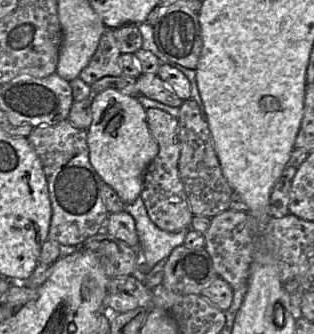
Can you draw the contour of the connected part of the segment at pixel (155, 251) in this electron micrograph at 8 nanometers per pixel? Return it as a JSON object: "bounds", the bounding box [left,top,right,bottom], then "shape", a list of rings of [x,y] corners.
{"bounds":[124,197,190,283],"shape":[[[142,197],[124,204],[124,210],[135,220],[139,239],[139,266],[133,275],[142,283],[150,270],[160,261],[167,260],[171,252],[184,245],[190,229],[167,232],[157,227],[150,219]]]}

